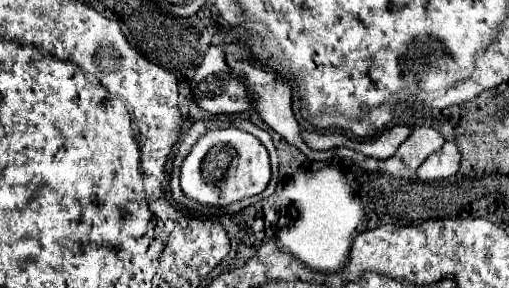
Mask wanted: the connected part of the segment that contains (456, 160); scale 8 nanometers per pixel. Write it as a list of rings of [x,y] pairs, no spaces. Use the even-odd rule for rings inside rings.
[[[446,141],[446,145],[430,155],[428,159],[418,168],[416,173],[419,180],[438,181],[452,177],[460,167],[460,151],[452,141]]]

